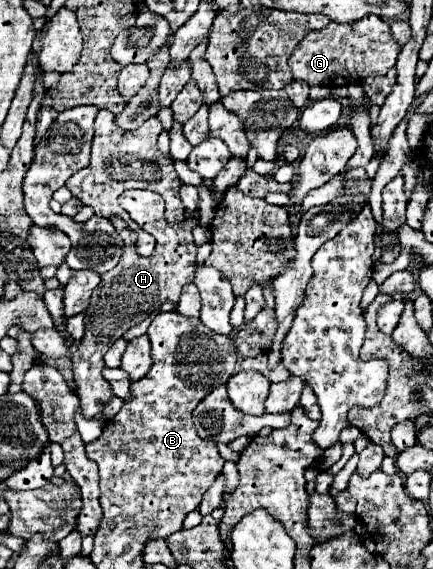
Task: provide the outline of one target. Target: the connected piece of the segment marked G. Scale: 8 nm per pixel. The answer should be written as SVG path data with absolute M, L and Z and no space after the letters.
M367 16L359 22L331 22L327 28L307 32L303 42L299 42L299 46L293 50L289 66L295 80L303 80L309 86L323 84L335 88L355 84L371 74L387 74L395 66L399 50L401 48L393 40L389 24L379 16Z

